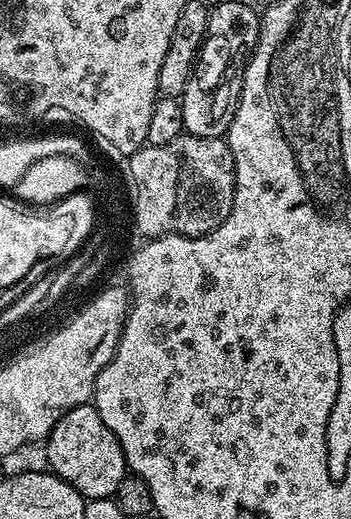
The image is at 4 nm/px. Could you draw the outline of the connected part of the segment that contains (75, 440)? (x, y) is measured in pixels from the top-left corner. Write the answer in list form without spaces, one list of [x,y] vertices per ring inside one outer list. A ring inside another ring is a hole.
[[[92,403],[80,404],[77,408],[67,412],[63,418],[59,418],[59,422],[44,441],[43,447],[45,447],[45,456],[49,459],[48,467],[53,475],[71,485],[86,500],[107,498],[108,496],[116,497],[119,482],[123,482],[123,478],[127,475],[123,450],[119,446],[115,434],[111,434],[111,430],[107,430],[107,422],[103,422],[103,418],[99,418],[97,409],[93,407]]]

